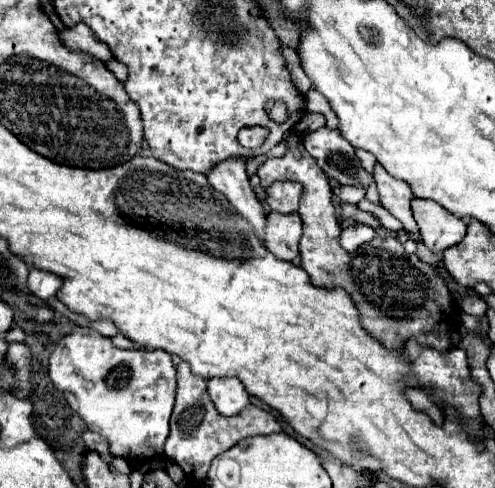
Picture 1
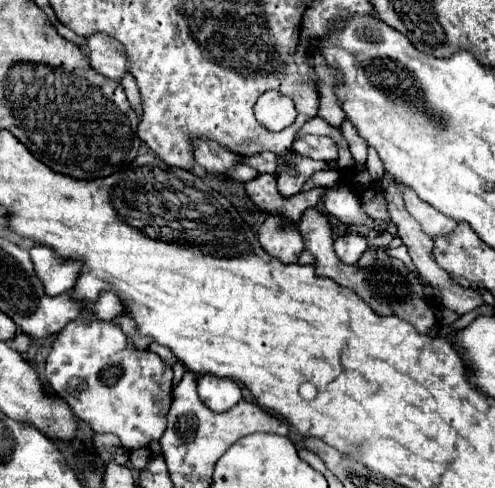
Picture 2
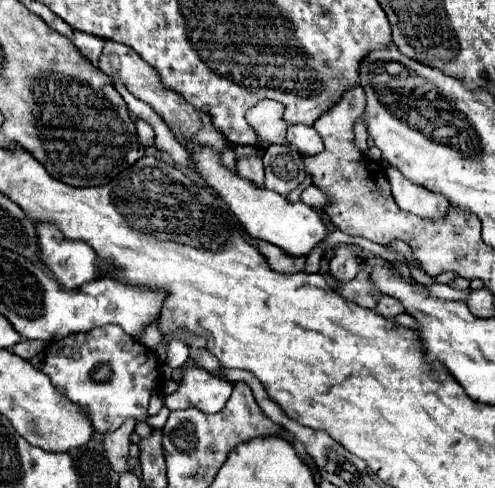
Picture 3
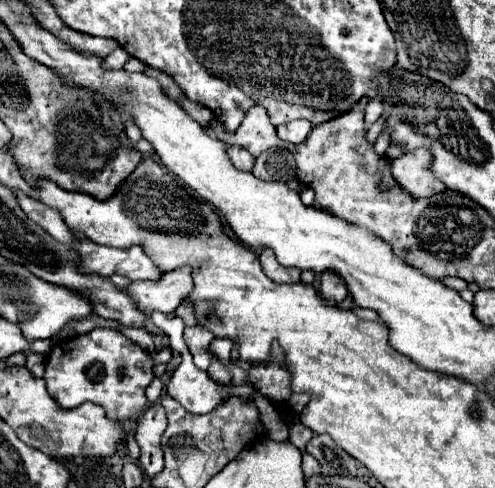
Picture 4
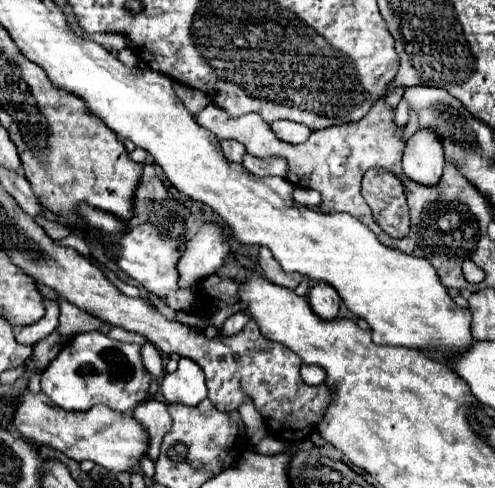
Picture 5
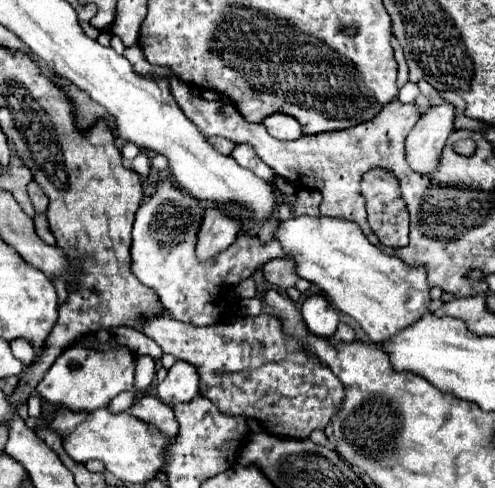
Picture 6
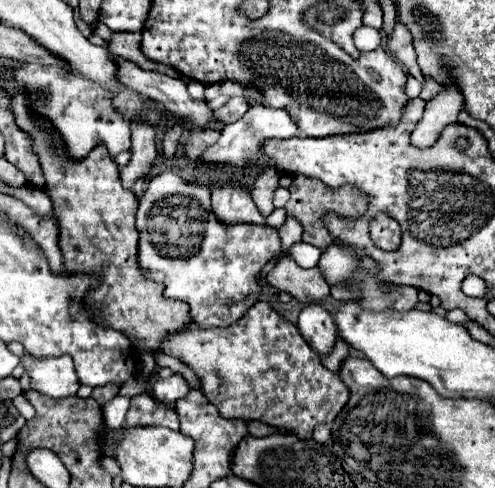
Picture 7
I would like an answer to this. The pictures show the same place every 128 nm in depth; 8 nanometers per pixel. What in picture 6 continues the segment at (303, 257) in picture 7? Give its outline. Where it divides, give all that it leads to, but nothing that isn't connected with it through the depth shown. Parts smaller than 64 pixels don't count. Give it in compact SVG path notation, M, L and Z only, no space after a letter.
M172 178L158 180L156 192L146 198L134 220L132 230L132 274L144 284L158 292L160 302L174 314L176 320L194 326L218 324L226 314L226 304L218 302L218 290L232 290L242 280L250 278L272 258L286 258L280 242L272 238L268 244L260 242L250 232L240 232L234 244L202 262L196 258L196 234L204 218L200 200L184 194Z

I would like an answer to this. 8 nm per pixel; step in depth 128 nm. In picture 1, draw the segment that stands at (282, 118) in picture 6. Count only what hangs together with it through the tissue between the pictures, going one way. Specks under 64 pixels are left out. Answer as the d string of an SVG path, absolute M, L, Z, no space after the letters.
M320 128L316 132L310 132L304 138L304 146L316 158L326 176L336 178L340 184L362 184L364 188L370 186L372 176L364 172L356 158L354 146L344 140L338 130Z

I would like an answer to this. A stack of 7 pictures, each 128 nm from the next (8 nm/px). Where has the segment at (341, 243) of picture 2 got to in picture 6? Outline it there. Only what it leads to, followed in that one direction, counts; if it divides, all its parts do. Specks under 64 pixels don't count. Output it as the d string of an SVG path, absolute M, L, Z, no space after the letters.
M310 296L302 304L300 314L312 336L320 336L320 338L334 336L338 326L338 312L322 296Z

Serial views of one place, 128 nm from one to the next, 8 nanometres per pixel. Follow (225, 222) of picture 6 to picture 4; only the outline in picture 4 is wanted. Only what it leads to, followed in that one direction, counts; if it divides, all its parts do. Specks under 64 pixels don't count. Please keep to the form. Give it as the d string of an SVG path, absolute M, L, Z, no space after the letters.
M182 266L166 272L158 282L132 282L128 294L136 300L136 306L146 316L150 316L154 310L168 314L176 310L192 292L192 284L192 268Z

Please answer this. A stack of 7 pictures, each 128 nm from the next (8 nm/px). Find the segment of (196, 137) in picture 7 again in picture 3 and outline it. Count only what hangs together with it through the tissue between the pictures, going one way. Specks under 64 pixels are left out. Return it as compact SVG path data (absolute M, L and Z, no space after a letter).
M250 156L250 158L238 158L236 160L236 172L240 176L244 176L246 180L252 180L254 184L264 186L264 168L262 168L262 160L258 156Z

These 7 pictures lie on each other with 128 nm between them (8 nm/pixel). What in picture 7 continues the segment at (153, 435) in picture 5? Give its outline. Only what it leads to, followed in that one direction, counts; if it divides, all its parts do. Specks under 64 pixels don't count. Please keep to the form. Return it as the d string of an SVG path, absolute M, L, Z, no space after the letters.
M140 394L130 400L126 426L166 426L170 430L178 430L178 416L166 404L152 400L148 394Z

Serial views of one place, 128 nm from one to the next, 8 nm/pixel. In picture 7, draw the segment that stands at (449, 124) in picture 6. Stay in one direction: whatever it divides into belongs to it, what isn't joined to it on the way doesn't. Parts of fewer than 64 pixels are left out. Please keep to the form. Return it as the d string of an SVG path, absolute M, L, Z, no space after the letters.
M456 86L442 88L432 100L426 102L424 118L412 132L412 144L418 148L430 148L444 126L458 120L458 112L464 106L464 96Z

